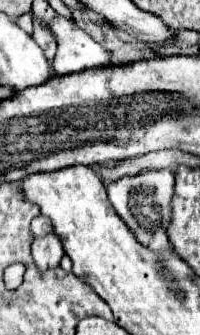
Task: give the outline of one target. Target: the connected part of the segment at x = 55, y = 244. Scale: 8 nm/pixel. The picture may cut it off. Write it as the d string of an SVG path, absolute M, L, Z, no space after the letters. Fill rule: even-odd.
M49 233L49 235L37 237L33 241L31 255L33 255L33 263L37 265L37 269L47 271L47 269L59 267L59 261L65 255L65 251L61 247L61 241L53 233Z

